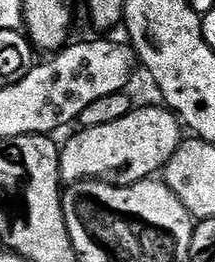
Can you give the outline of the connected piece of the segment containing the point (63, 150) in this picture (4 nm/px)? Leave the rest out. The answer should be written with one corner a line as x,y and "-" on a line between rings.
132,108
117,123
80,128
59,150
59,176
64,182
105,181
108,185
135,185
154,178
181,144
181,122
170,109

